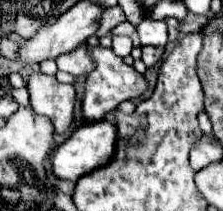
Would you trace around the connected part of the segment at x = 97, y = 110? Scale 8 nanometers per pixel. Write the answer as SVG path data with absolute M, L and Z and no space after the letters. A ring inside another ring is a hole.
M90 47L90 55L96 61L96 69L86 77L86 93L84 93L84 103L82 103L82 113L88 121L100 121L104 119L106 113L114 111L122 101L132 101L138 99L148 83L144 75L134 71L134 67L128 67L122 57L118 57L112 49L106 47Z

